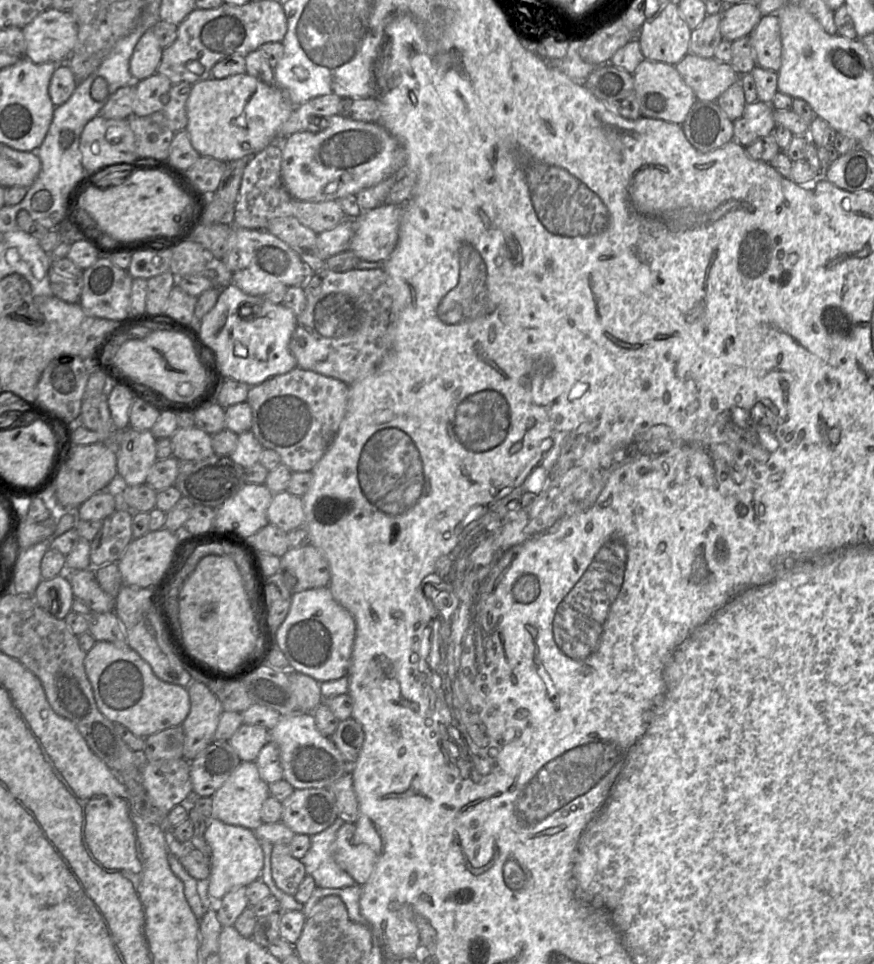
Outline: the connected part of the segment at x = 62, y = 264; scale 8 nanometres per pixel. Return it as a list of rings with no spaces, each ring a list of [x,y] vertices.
[[[69,258],[51,261],[49,281],[54,296],[68,303],[78,302],[83,288],[83,270]]]

